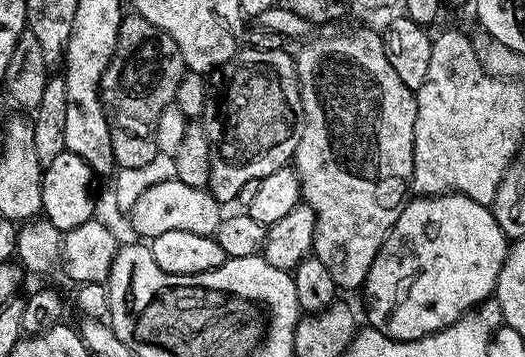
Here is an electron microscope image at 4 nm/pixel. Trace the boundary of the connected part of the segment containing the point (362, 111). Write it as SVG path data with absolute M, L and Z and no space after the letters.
M353 30L350 34L325 34L322 38L318 36L310 37L300 43L301 51L295 54L295 65L297 67L298 86L302 96L302 116L303 125L299 131L299 144L297 151L293 153L292 165L297 172L297 179L301 182L301 196L304 205L311 208L315 214L315 232L313 233L312 253L331 272L331 280L335 280L338 291L345 290L360 291L367 280L367 272L395 220L399 220L401 208L407 201L407 195L411 190L413 181L413 157L415 156L415 116L417 115L417 96L415 91L407 88L403 80L395 73L395 68L391 68L391 60L387 60L385 55L385 40L380 33L373 30Z

